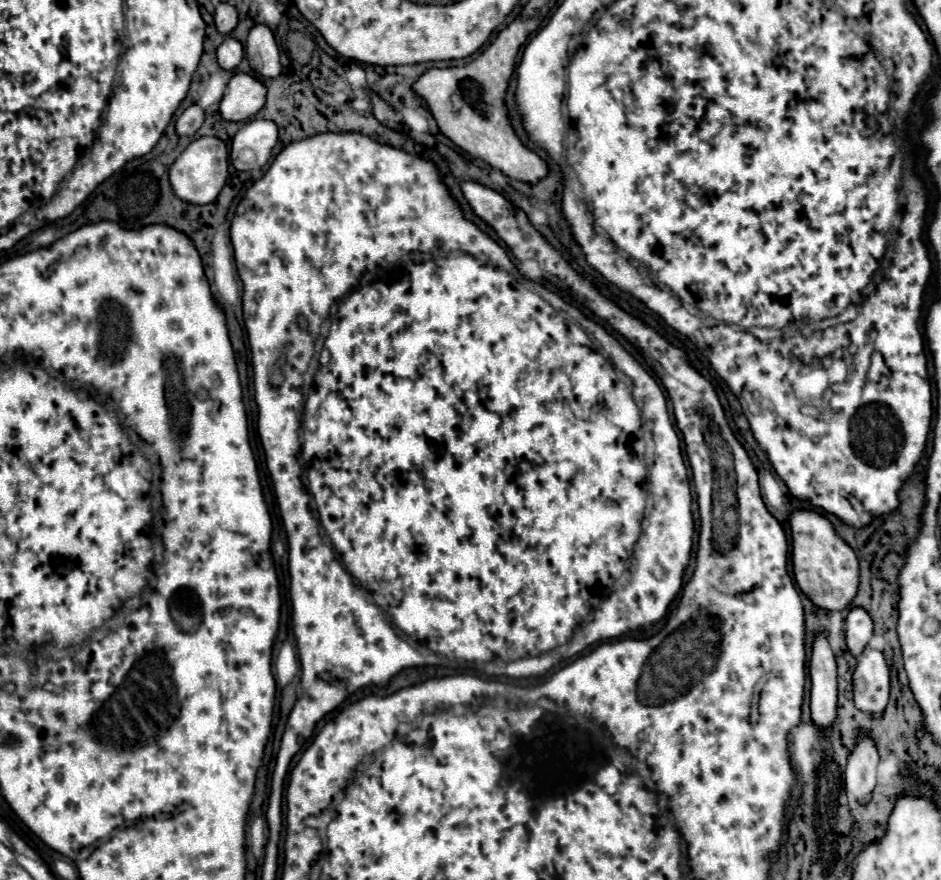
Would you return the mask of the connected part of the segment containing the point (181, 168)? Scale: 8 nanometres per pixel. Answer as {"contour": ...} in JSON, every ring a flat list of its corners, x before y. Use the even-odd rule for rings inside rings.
{"contour":[[200,137,192,141,170,167,170,183,176,197,194,205,212,203,218,197,220,189,224,187,226,177,228,177,228,149,226,143,218,137]]}

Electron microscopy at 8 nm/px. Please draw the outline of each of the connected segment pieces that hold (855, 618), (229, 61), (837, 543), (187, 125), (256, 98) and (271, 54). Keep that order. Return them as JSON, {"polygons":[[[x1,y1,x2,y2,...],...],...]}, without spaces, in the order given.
{"polygons":[[[852,607,846,617,846,643,852,655,860,655,872,637,872,619,862,607]],[[226,37,224,43,218,47,218,63,222,69,234,69,242,61,242,43,234,37]],[[792,509,790,511,792,529,792,569,794,579,802,593,818,607,828,611,842,611,856,595,858,589,858,559,836,535,834,525,814,509]],[[190,105,178,119,176,119,176,131,178,135,194,135,204,123,204,109,200,105]],[[234,73,228,83,228,91,222,97,220,113,226,121,246,121,256,115,266,101,266,85,248,75,248,73]],[[254,25,246,39,246,57,250,67,262,77,280,75,280,51,268,25]]]}

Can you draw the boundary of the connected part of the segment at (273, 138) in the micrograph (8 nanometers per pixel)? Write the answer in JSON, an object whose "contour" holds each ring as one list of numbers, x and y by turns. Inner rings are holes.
{"contour":[[252,119,240,127,236,133,236,143,232,141,232,159,236,167,262,167,272,155,272,149,278,143,278,127,268,119],[250,149,254,153,254,161,246,163,240,159,240,153]]}

